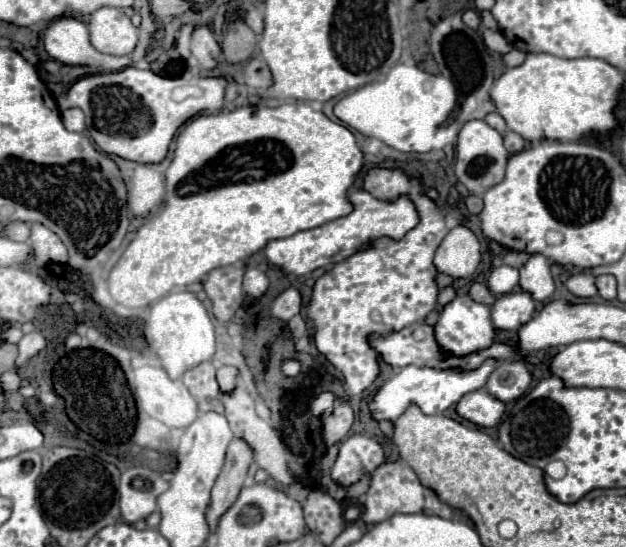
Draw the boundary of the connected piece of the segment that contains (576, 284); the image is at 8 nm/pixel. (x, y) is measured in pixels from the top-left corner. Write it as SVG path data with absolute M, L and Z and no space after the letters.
M579 273L579 275L571 275L567 279L567 289L571 293L575 293L577 297L593 297L597 295L597 287L595 287L595 277L589 273Z

